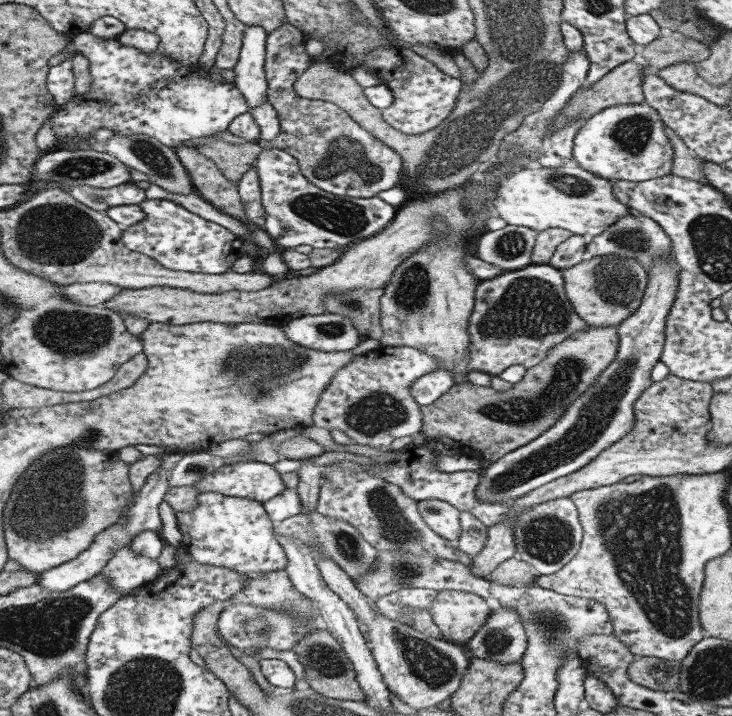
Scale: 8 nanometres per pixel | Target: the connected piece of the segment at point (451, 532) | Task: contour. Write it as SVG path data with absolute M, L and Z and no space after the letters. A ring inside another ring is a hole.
M438 499L417 501L417 509L425 523L447 541L457 542L461 535L460 511Z

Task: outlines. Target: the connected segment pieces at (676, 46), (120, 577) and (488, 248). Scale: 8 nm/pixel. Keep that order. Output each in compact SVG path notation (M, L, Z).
M673 31L670 36L658 37L644 45L643 56L648 61L648 68L656 74L678 62L696 62L706 60L711 50L705 44L690 38L684 33Z
M127 542L119 548L100 572L122 594L130 594L151 583L164 571L158 561L133 552L130 545L131 542Z
M508 224L502 230L488 231L478 238L475 256L488 264L493 264L505 271L524 268L533 263L531 254L535 245L538 232L527 227L511 227Z

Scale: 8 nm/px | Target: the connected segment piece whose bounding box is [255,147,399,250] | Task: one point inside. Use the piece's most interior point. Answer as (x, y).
(297, 213)

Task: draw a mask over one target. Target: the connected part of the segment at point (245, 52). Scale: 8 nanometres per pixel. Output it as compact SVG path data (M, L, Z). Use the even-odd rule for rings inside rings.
M245 27L237 65L233 68L236 88L246 97L249 111L267 100L268 79L265 73L265 46L267 36L264 27Z

